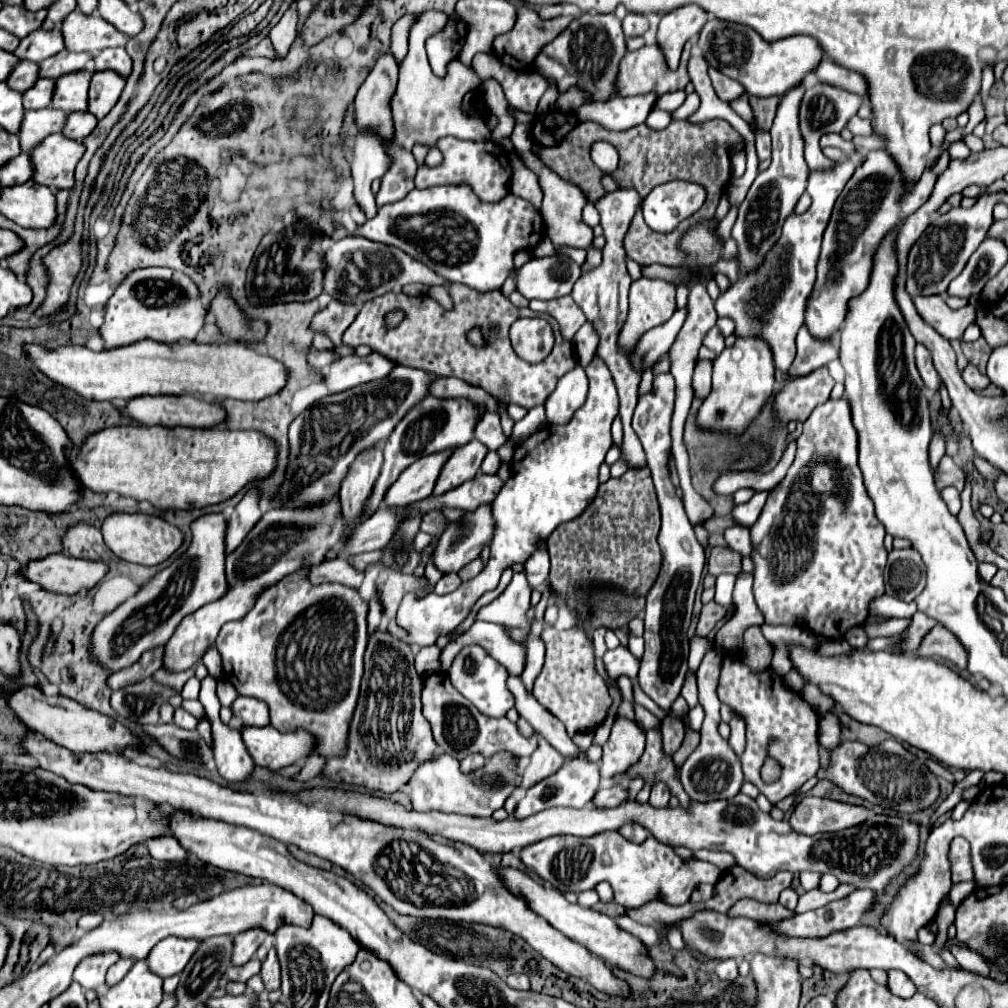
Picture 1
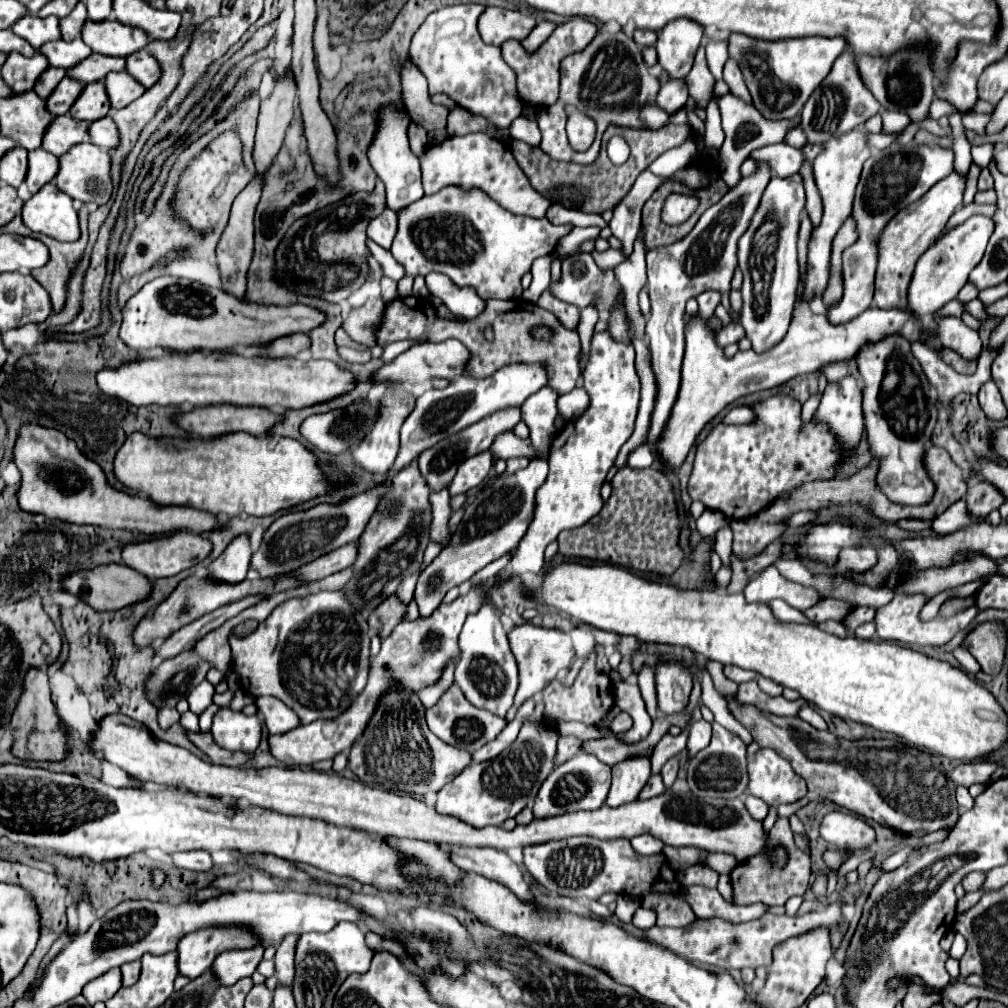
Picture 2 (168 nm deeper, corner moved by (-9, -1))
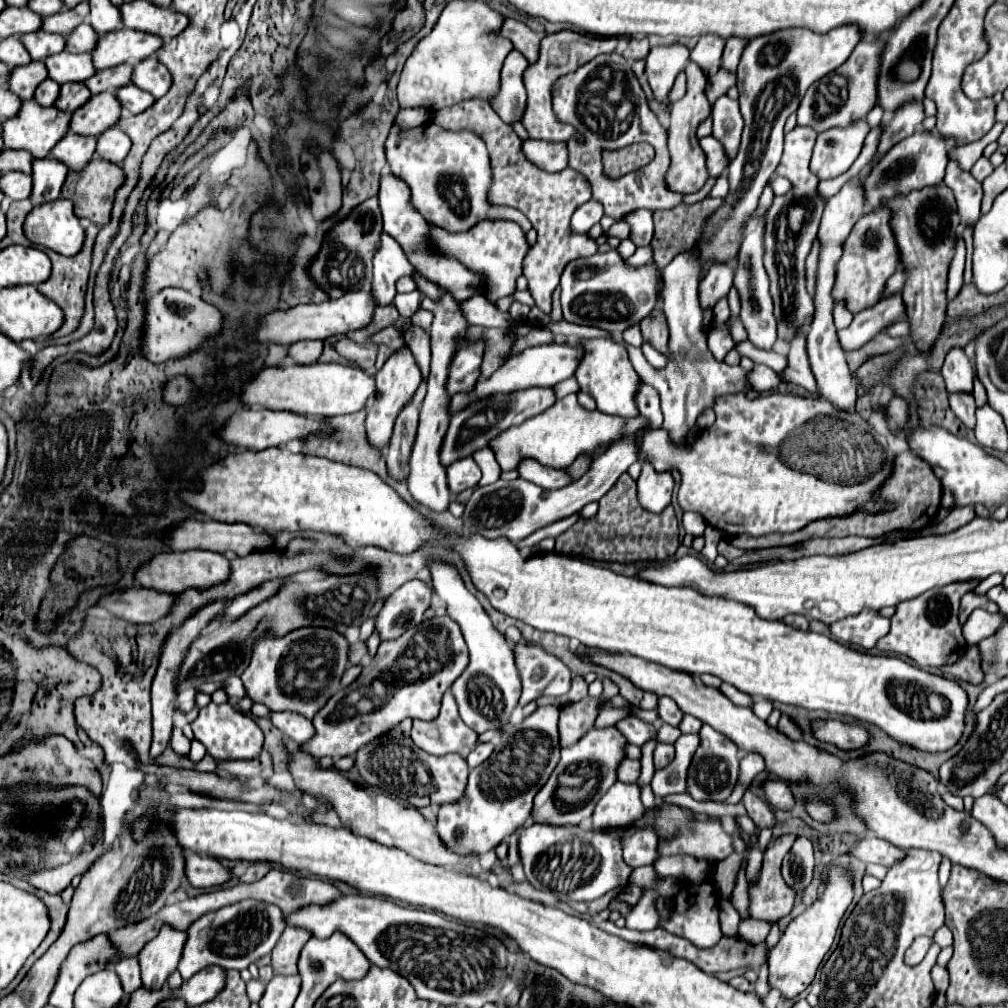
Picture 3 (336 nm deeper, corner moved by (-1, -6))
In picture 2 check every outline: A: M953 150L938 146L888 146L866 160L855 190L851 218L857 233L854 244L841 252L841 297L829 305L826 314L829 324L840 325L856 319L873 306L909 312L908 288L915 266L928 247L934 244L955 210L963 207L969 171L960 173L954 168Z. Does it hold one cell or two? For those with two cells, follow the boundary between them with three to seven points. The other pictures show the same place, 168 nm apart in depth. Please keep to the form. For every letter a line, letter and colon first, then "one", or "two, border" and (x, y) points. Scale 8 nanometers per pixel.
A: two, border (955, 169), (922, 197), (903, 207), (883, 229), (878, 238), (872, 296), (874, 305)

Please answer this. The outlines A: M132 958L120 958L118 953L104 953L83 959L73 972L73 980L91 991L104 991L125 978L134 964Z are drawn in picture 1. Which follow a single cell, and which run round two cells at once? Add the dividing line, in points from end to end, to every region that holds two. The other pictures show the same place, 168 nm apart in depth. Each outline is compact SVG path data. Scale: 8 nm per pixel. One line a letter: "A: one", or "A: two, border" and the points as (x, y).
A: two, border (120, 958), (106, 971), (106, 986)

